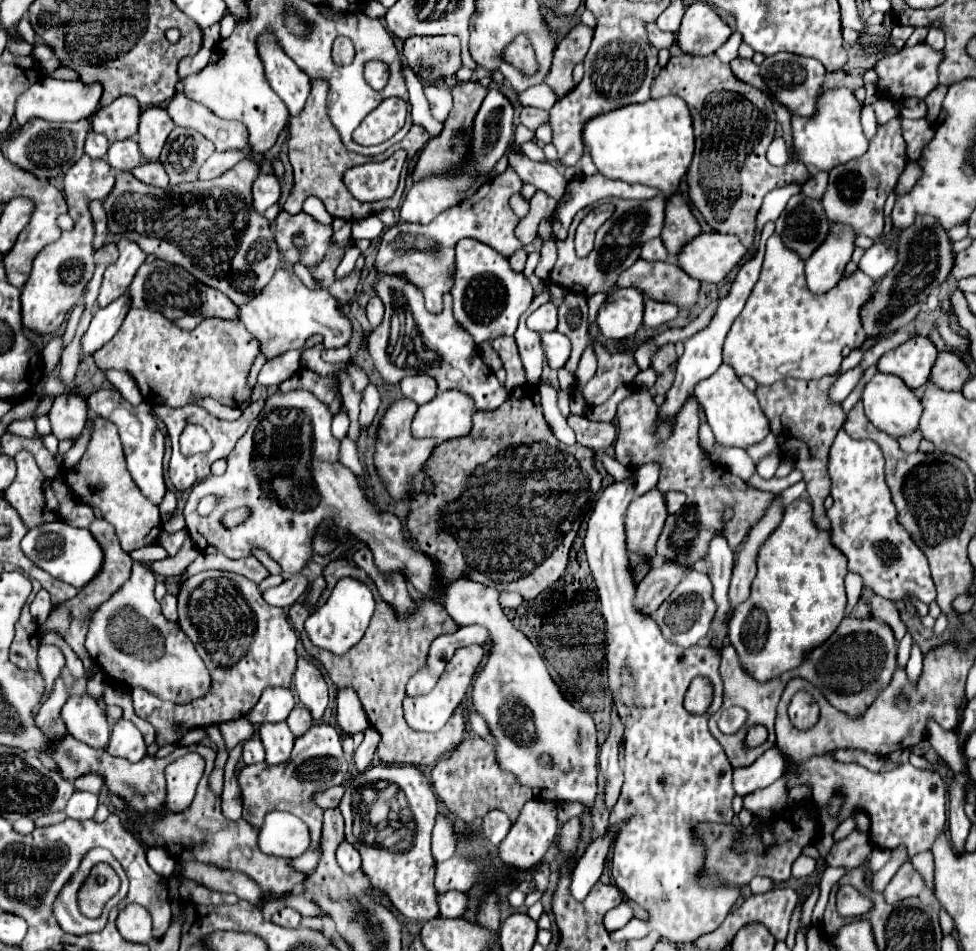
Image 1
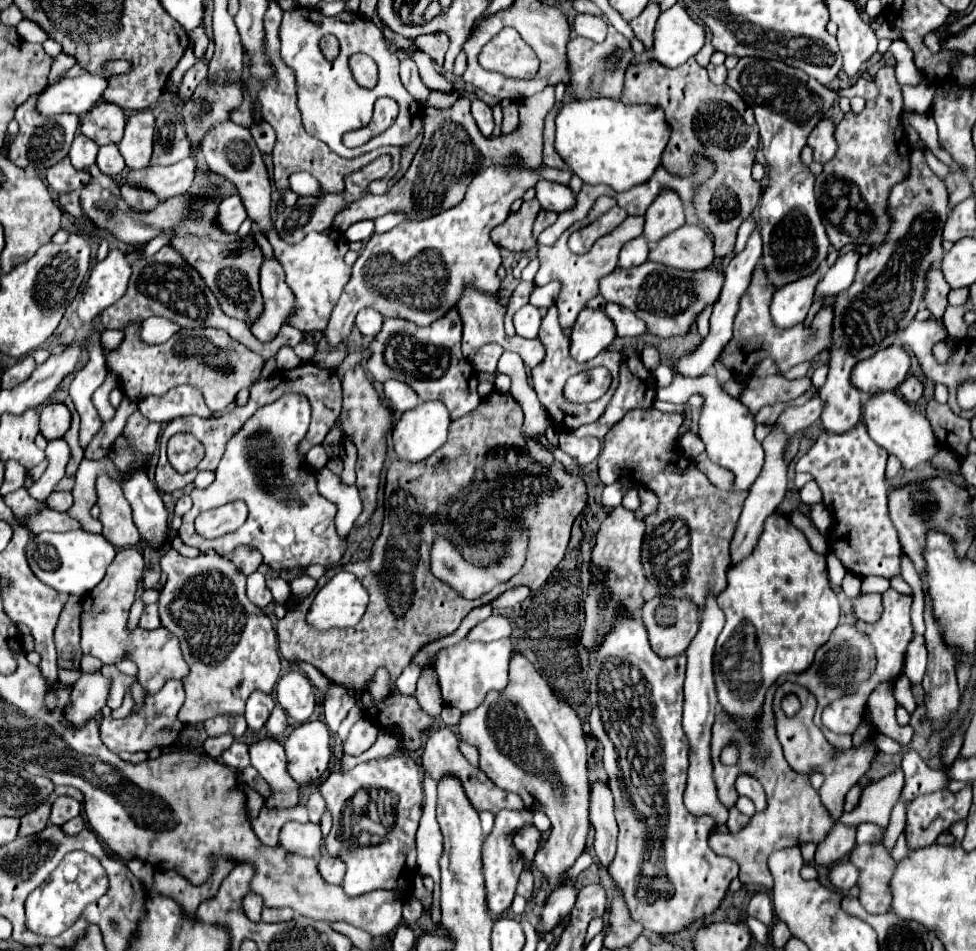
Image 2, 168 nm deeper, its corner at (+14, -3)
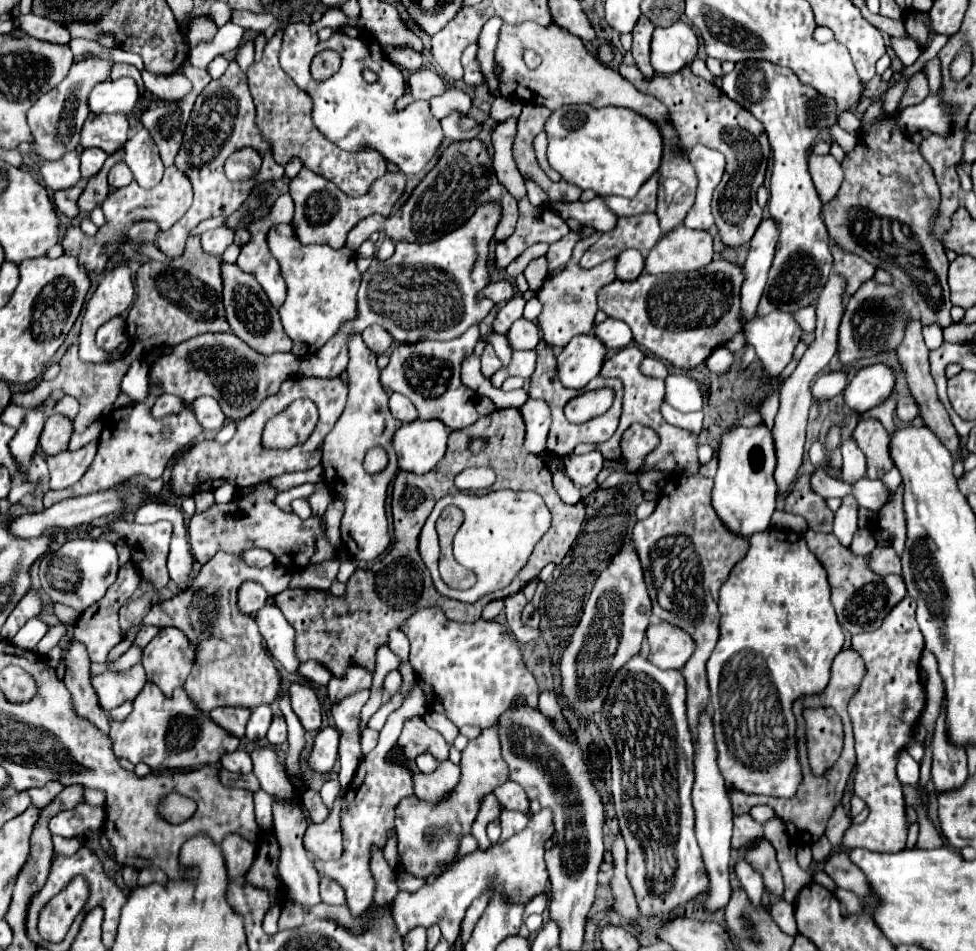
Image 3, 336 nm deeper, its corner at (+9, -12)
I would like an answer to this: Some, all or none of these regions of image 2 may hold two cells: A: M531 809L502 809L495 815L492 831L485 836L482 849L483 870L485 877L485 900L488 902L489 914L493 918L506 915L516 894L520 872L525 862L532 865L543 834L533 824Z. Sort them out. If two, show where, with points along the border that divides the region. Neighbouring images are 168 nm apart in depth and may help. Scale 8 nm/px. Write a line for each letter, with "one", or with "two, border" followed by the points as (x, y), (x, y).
A: two, border (532, 823), (526, 822), (511, 837), (513, 846), (525, 861)

